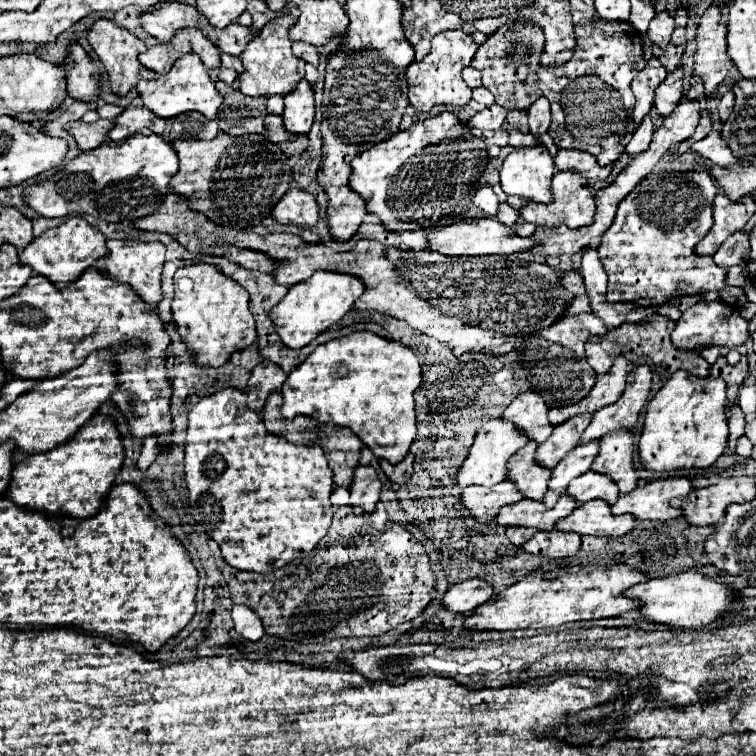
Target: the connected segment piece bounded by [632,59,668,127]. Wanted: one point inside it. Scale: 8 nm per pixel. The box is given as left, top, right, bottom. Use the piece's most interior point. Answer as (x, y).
(644, 85)

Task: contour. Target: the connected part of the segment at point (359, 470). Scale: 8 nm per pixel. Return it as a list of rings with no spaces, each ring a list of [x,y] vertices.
[[[356,467],[354,481],[350,485],[350,505],[364,509],[364,513],[374,513],[376,503],[380,501],[380,479],[376,477],[374,467]]]

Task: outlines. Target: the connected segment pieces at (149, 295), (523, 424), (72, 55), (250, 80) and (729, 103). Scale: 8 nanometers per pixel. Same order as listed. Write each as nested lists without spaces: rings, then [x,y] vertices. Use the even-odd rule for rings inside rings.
[[[108,241],[106,245],[112,251],[112,263],[108,265],[108,275],[112,279],[126,281],[146,303],[158,305],[162,301],[160,275],[166,263],[164,257],[166,247],[162,243],[132,243],[132,241]]]
[[[534,391],[518,395],[504,409],[502,419],[512,423],[518,431],[524,431],[524,435],[536,443],[546,441],[554,431],[554,427],[548,423],[548,407]]]
[[[78,43],[68,45],[66,59],[62,63],[68,81],[68,95],[80,101],[96,101],[98,67],[90,63],[90,57]]]
[[[292,11],[270,21],[256,39],[252,39],[244,51],[242,65],[244,73],[240,73],[240,91],[250,97],[270,97],[270,95],[288,95],[296,89],[296,85],[304,79],[304,61],[292,55],[292,41],[288,37],[290,27],[296,23],[300,13]]]
[[[731,90],[720,99],[720,105],[718,105],[718,115],[720,115],[720,121],[726,121],[730,117],[734,109],[734,93]]]

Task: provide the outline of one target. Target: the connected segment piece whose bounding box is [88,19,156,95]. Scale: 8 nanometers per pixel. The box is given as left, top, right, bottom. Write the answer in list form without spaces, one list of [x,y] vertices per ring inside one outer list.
[[[100,19],[94,23],[94,27],[88,33],[88,43],[94,49],[94,53],[98,55],[100,63],[104,65],[104,71],[108,75],[110,81],[110,89],[114,95],[126,95],[140,79],[154,79],[156,73],[148,71],[144,65],[140,65],[138,55],[146,51],[144,41],[140,41],[136,35],[132,35],[126,29],[120,29],[114,25],[114,21],[106,21]]]

